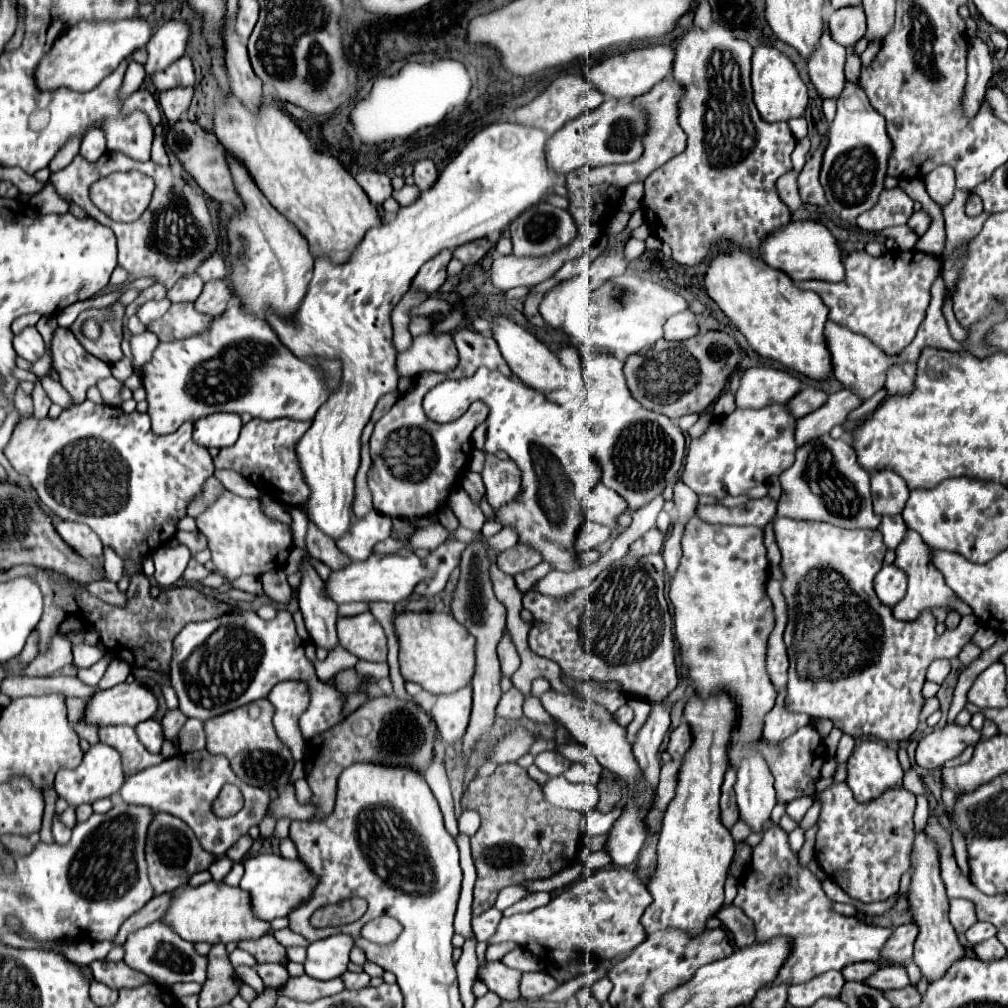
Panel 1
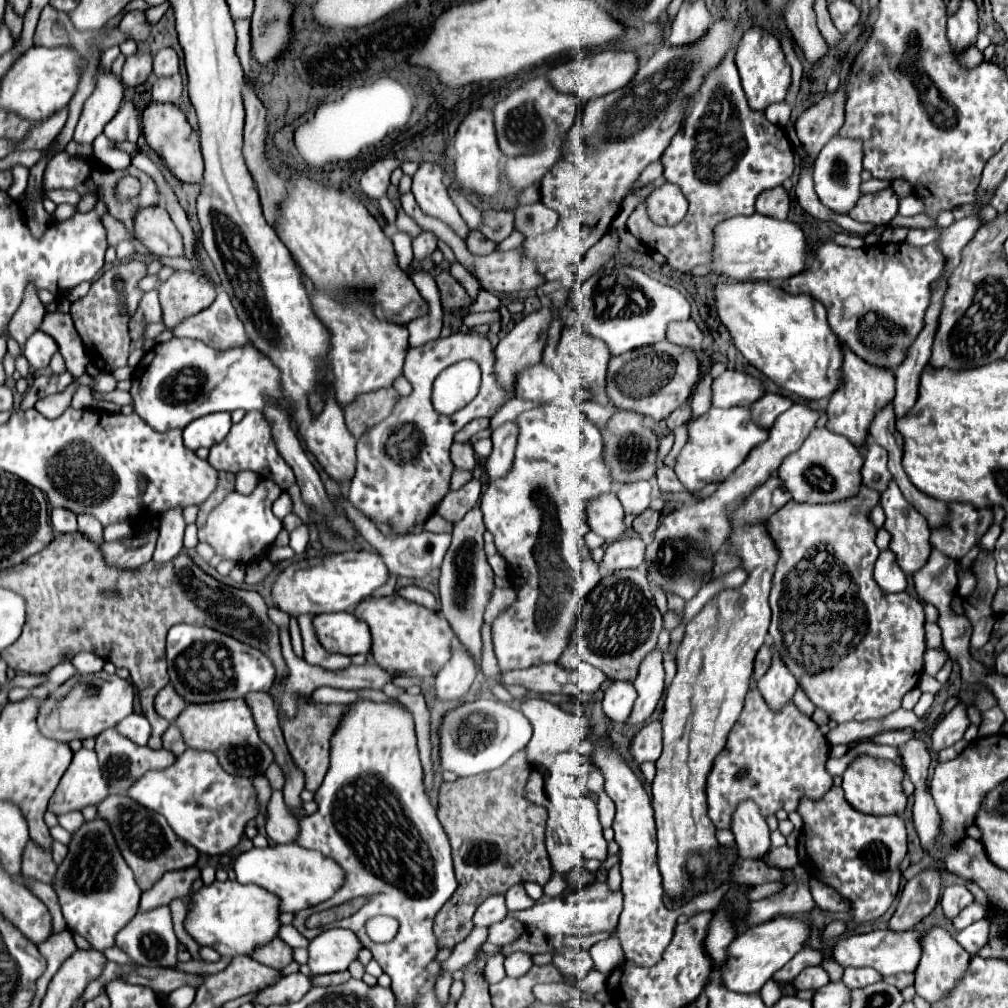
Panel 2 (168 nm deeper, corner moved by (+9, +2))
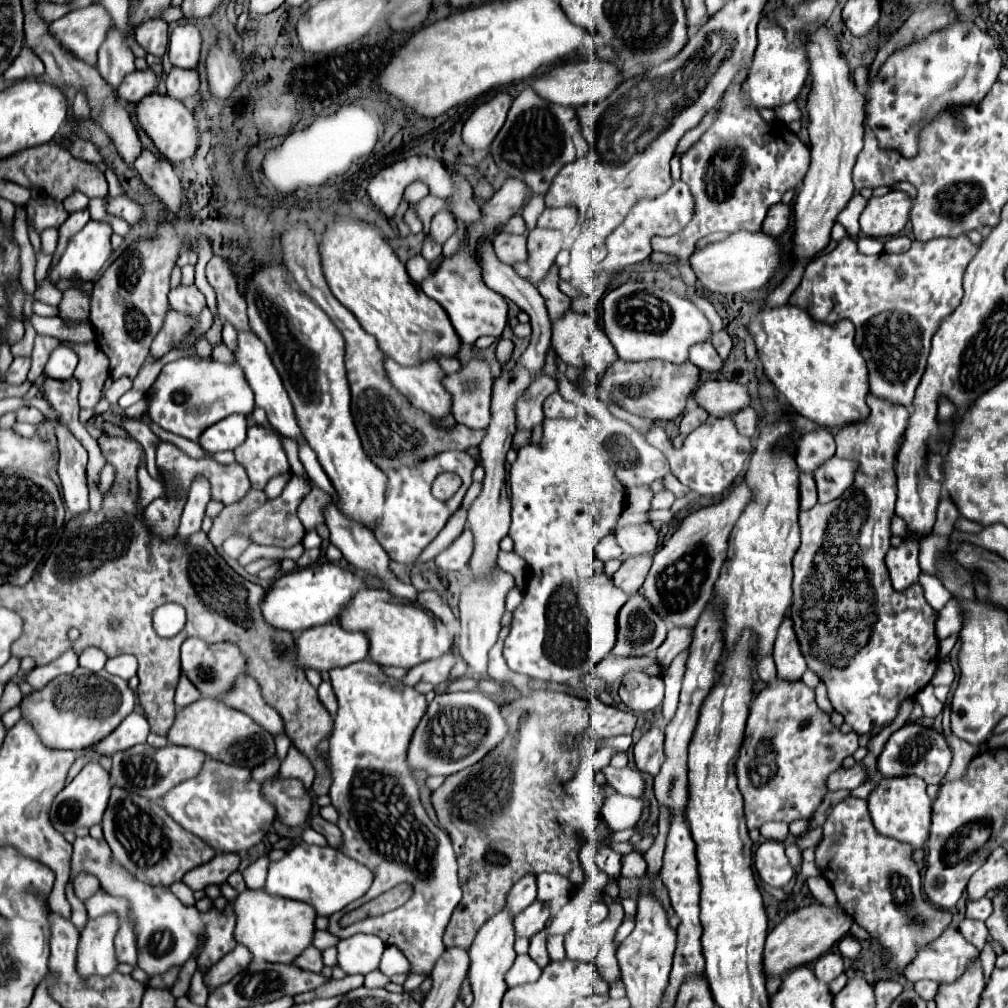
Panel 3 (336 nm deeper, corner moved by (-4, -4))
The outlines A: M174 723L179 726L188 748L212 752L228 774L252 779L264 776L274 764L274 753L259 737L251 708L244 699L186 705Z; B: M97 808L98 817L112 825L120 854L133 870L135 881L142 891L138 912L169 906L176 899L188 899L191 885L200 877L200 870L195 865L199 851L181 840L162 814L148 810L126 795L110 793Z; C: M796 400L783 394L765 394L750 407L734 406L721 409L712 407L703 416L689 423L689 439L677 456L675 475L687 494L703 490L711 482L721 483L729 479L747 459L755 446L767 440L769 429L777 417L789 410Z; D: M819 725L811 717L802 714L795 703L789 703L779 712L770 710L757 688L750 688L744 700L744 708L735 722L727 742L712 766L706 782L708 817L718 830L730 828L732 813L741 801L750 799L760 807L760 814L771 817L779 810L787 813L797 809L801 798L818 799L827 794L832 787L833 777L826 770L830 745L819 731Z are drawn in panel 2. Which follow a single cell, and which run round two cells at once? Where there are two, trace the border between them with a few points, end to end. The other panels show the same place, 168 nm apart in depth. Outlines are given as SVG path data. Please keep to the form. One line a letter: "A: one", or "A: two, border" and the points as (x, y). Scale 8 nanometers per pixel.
A: one
B: two, border (195, 866), (190, 865), (184, 869), (167, 871), (148, 889), (142, 891)
C: two, border (750, 407), (752, 418), (759, 425), (767, 428)
D: one

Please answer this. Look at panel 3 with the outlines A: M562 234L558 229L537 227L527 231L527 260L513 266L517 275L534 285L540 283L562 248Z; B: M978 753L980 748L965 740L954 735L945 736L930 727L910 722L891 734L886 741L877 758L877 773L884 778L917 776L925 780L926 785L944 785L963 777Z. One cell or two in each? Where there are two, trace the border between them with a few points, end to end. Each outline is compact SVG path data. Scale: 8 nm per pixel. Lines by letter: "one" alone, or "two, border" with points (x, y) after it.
A: one
B: two, border (945, 736), (952, 754), (950, 765), (939, 781), (940, 784)

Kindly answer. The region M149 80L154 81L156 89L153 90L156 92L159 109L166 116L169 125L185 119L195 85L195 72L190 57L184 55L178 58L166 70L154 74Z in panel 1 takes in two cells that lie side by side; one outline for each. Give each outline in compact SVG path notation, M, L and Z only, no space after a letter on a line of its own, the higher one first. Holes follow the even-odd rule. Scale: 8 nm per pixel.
M184 55L178 58L166 70L154 74L149 80L154 81L156 89L153 90L156 93L172 88L194 86L195 72L190 57Z
M193 86L172 88L156 93L159 109L166 116L169 125L174 124L174 122L180 119L185 119L193 94Z

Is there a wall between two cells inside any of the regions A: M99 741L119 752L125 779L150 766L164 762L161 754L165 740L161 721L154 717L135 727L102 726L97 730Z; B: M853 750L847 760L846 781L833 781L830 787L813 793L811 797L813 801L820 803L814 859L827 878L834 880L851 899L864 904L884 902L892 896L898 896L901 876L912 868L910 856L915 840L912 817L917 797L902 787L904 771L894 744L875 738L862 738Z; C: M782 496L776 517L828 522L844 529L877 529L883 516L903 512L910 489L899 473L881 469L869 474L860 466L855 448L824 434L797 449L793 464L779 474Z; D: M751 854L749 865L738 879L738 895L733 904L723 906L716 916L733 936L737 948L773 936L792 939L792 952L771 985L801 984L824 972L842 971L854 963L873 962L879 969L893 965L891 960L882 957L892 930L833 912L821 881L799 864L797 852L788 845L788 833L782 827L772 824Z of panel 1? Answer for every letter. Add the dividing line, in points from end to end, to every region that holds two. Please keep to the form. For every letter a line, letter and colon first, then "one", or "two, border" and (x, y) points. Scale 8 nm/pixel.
A: two, border (135, 727), (134, 731), (137, 739), (150, 752), (160, 753)
B: two, border (845, 782), (849, 793), (860, 802), (871, 801), (887, 790), (901, 787)
C: two, border (871, 475), (869, 489), (872, 509), (876, 513), (883, 515)
D: two, border (733, 903), (753, 922), (755, 938), (757, 940)

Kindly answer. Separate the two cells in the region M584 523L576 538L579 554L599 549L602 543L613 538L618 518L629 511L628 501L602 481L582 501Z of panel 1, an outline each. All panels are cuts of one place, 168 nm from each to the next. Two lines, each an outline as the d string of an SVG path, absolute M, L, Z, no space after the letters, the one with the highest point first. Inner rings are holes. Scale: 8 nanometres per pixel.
M602 481L582 501L584 520L604 525L615 532L618 518L629 511L628 501L616 491L604 486Z
M584 520L582 529L576 538L576 551L581 554L599 549L602 543L607 543L607 540L613 538L614 534L615 532L604 525Z

